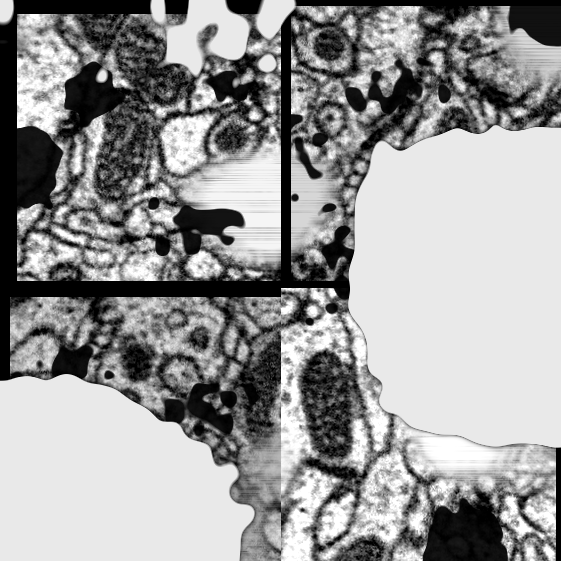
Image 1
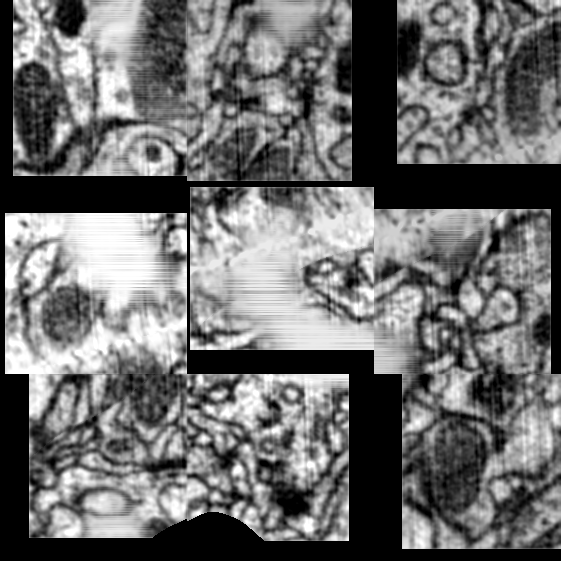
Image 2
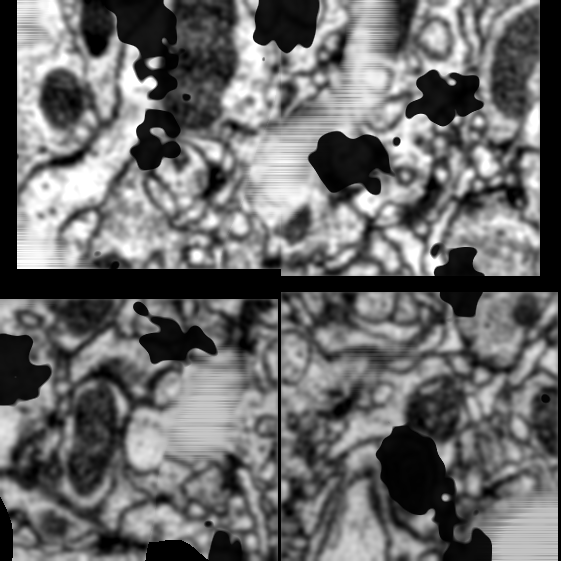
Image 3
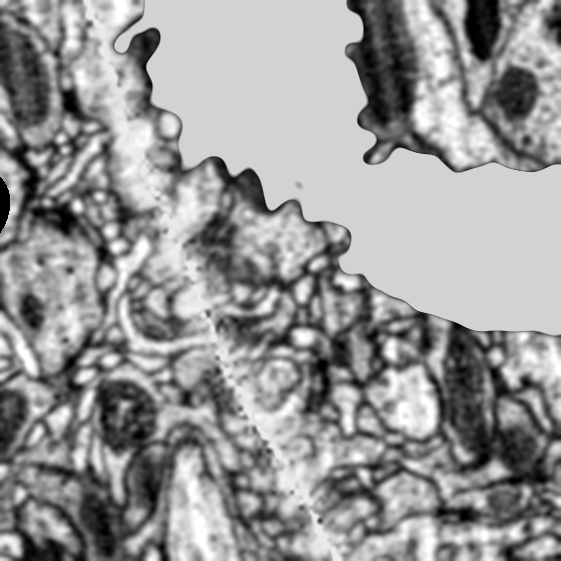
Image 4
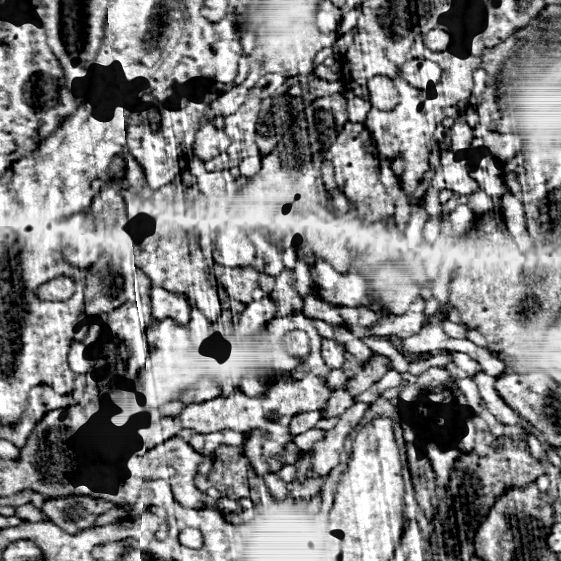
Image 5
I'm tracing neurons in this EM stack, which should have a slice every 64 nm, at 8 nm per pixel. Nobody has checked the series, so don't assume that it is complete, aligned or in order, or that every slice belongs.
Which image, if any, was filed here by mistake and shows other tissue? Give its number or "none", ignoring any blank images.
none

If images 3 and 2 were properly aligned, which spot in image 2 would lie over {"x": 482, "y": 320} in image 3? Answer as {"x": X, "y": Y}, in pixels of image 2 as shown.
{"x": 498, "y": 340}

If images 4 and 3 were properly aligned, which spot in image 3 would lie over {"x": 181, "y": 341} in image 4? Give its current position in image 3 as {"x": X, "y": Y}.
{"x": 377, "y": 341}

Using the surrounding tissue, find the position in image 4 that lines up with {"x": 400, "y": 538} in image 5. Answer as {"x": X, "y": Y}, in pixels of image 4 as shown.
{"x": 163, "y": 543}

